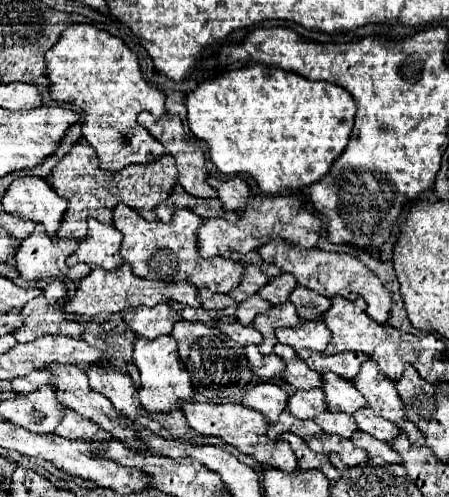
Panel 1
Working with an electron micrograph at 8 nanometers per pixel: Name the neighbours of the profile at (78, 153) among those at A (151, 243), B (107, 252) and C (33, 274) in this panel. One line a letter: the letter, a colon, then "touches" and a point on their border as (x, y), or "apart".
A: touches (135, 211)
B: touches (86, 230)
C: touches (68, 238)

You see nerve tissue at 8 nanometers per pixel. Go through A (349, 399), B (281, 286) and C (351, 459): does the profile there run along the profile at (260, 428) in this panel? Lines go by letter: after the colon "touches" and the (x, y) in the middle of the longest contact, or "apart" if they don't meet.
A: apart
B: apart
C: apart

